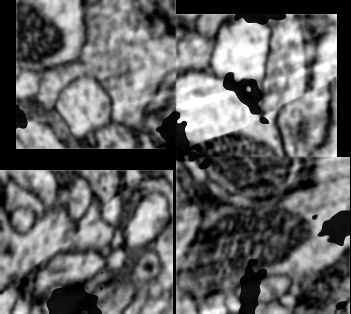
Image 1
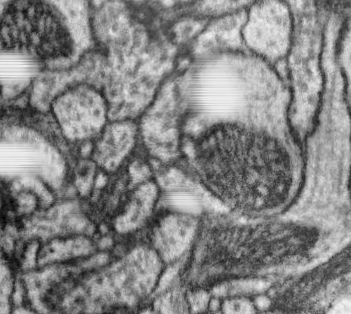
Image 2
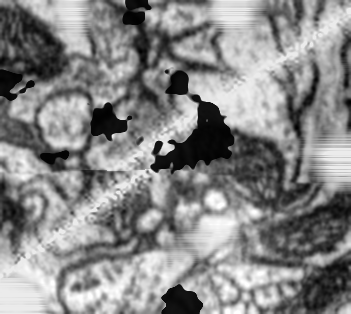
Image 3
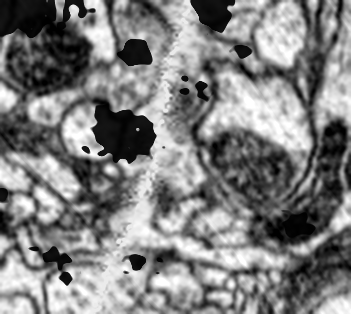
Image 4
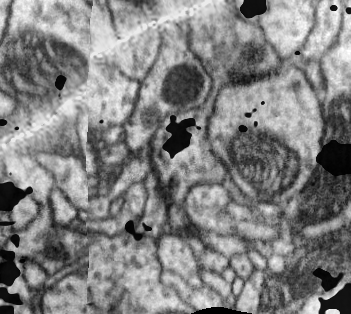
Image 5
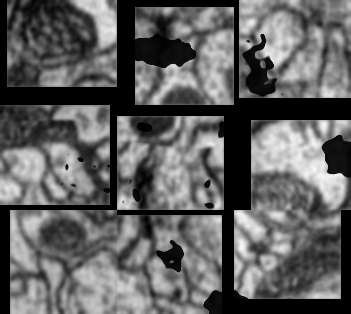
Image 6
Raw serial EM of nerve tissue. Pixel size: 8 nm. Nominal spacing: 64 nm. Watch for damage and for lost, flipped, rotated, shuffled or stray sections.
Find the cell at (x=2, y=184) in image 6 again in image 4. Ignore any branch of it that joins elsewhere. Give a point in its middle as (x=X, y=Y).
(x=23, y=206)

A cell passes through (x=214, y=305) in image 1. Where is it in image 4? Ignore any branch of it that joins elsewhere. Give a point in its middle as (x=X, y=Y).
(x=212, y=277)

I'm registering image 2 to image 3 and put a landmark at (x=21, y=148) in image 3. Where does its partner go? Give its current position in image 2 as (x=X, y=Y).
(x=41, y=137)

